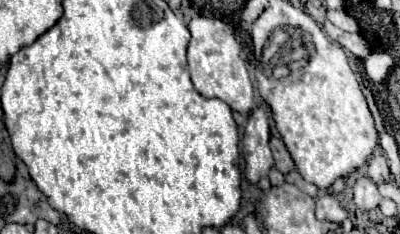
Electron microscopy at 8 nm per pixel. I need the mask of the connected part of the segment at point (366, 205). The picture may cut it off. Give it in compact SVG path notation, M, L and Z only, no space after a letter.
M361 176L361 178L357 178L357 182L355 182L355 188L353 188L353 202L355 202L355 206L359 208L359 210L373 210L373 208L377 208L379 206L379 202L381 202L381 194L379 194L379 190L377 190L377 186L367 178L367 176Z

